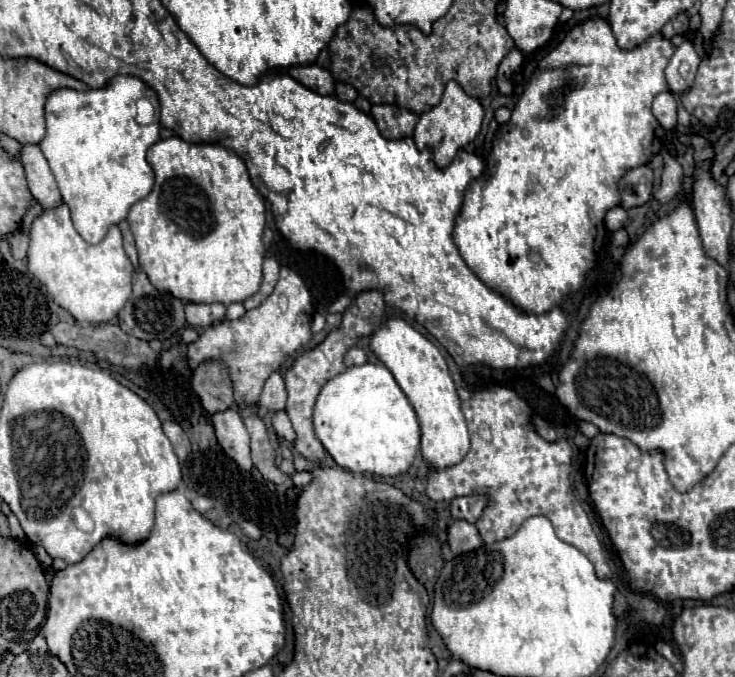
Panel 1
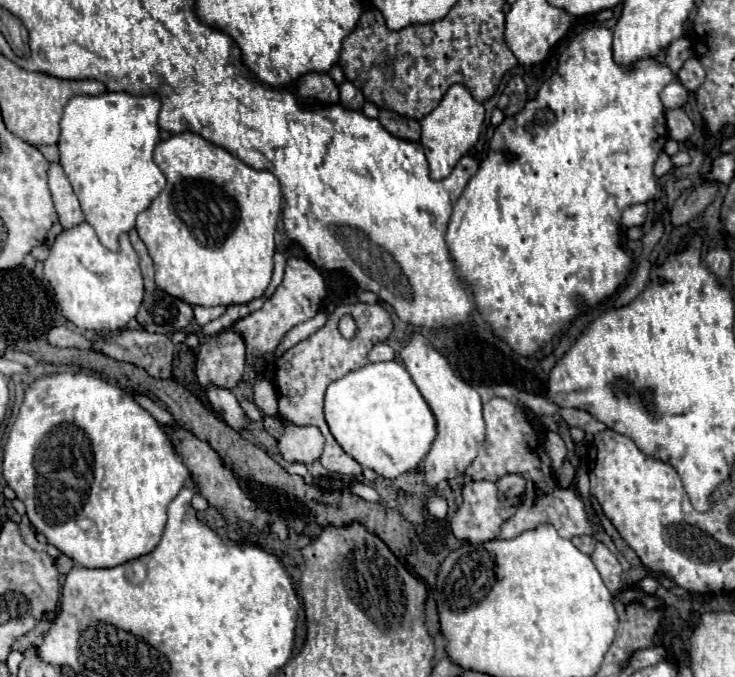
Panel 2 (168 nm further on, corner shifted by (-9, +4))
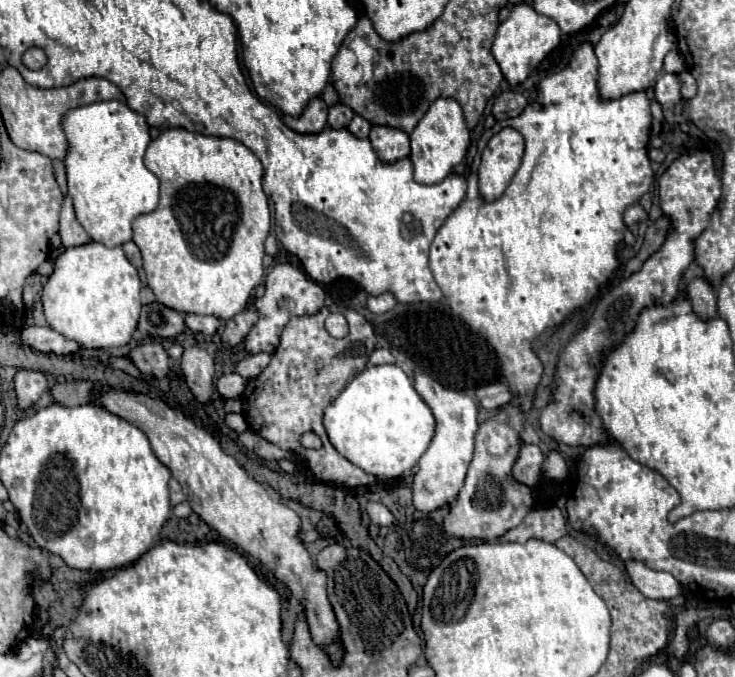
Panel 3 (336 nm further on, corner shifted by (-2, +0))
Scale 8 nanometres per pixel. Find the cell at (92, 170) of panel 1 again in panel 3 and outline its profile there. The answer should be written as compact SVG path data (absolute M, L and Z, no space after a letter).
M97 101L71 109L63 119L69 151L65 157L69 195L75 207L75 217L89 237L105 247L117 247L131 241L131 221L143 213L151 213L159 201L159 179L145 167L143 155L151 141L149 125L143 115L131 111L121 101Z

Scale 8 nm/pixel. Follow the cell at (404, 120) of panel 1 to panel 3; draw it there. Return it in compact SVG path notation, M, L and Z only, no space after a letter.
M373 127L369 133L369 141L379 161L395 163L399 159L409 157L409 135L391 127Z

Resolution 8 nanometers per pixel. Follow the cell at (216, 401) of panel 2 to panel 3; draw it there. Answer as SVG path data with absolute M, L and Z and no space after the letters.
M187 347L181 355L181 371L193 395L207 403L213 391L213 357L203 347Z

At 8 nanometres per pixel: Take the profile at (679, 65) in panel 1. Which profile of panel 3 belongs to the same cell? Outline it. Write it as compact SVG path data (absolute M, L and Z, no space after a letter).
M681 71L679 73L679 81L681 81L681 95L683 99L693 99L697 93L697 83L693 79L693 75L689 71Z

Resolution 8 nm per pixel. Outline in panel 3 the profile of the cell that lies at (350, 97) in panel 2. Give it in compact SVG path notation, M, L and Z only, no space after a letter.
M337 103L333 107L329 107L329 127L331 129L345 129L351 119L353 119L353 111L349 107L345 107L343 103Z

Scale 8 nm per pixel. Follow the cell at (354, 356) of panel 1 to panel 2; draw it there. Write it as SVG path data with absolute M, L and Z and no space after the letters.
M376 343L372 349L370 349L370 353L368 353L368 361L390 361L390 359L394 359L394 349L390 349L386 343Z

